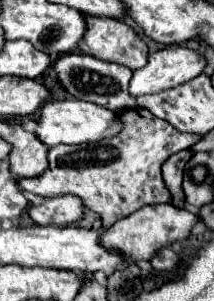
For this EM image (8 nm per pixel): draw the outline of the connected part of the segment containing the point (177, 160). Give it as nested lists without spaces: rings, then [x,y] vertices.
[[[183,150],[179,154],[173,154],[165,164],[163,164],[163,180],[167,182],[167,186],[171,186],[171,190],[175,190],[175,206],[185,206],[185,194],[181,190],[181,182],[183,182],[183,168],[185,164],[191,160],[193,150]]]

